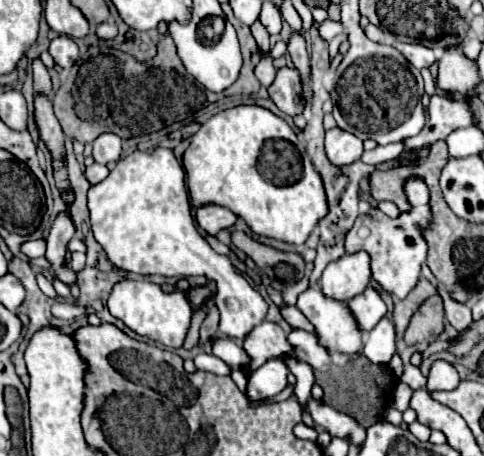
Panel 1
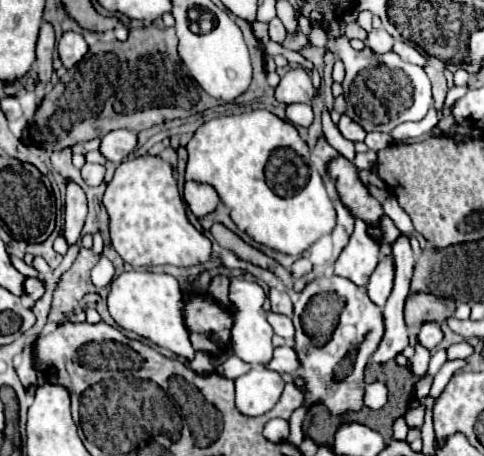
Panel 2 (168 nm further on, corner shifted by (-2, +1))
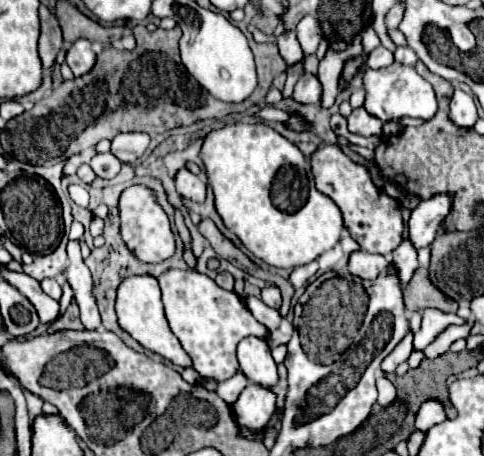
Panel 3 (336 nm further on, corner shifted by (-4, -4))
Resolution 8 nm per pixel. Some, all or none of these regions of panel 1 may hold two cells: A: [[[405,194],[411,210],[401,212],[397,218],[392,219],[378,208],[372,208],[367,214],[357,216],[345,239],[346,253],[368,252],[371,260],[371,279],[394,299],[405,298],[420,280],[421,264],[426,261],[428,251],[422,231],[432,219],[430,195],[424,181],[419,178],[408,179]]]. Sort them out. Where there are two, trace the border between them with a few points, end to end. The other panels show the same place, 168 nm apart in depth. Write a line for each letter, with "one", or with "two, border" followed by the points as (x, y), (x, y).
A: one

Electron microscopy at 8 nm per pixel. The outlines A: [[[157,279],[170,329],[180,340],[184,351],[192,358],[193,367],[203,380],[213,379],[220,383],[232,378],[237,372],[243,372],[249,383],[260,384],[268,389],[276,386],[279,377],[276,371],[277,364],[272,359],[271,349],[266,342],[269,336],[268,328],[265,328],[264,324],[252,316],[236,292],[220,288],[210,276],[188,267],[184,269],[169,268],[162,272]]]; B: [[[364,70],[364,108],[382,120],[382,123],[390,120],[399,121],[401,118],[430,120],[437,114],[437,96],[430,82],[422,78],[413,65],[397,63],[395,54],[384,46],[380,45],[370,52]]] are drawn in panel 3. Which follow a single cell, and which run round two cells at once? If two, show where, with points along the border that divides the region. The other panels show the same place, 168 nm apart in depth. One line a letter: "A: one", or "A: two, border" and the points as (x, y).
A: two, border (265, 340), (250, 335), (245, 337), (236, 346), (236, 359), (241, 371)
B: two, border (395, 61), (379, 69), (365, 67)

